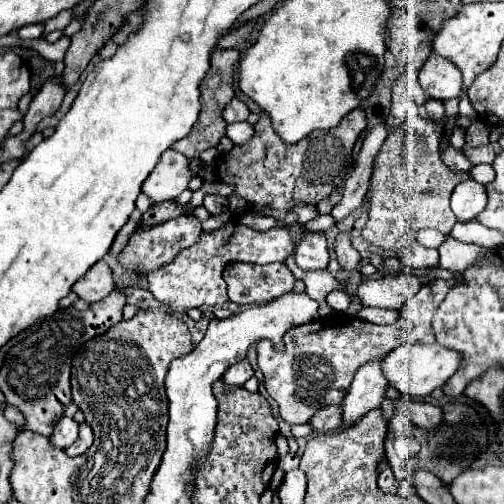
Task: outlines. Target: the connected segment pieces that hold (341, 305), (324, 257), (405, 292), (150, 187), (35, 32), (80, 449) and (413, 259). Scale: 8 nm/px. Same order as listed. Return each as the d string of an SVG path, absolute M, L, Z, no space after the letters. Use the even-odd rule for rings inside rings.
M334 290L326 296L326 302L336 310L336 312L344 312L346 306L350 306L350 296L344 290Z
M310 232L306 238L296 246L296 264L302 270L326 270L330 262L326 236L322 232Z
M414 274L380 276L380 278L368 278L358 288L358 296L366 306L400 310L402 304L410 300L410 296L414 296L420 288L422 288L422 278Z
M166 150L142 184L142 192L146 192L152 202L164 202L180 196L188 188L188 182L194 178L190 162L192 160L188 156L182 156L176 150Z
M34 24L34 26L24 26L24 28L20 28L20 30L18 30L18 36L20 36L22 40L30 40L30 38L40 38L40 36L42 36L42 30L44 30L44 26L42 26L42 24Z
M82 424L82 426L80 426L80 436L78 436L78 440L76 440L70 448L66 448L66 454L68 454L68 456L80 456L80 454L84 454L84 452L92 446L92 442L94 442L94 432L92 432L92 428L90 428L88 424Z
M414 242L410 248L402 250L402 262L404 262L408 268L436 266L436 264L438 264L438 250L426 248L426 246Z

